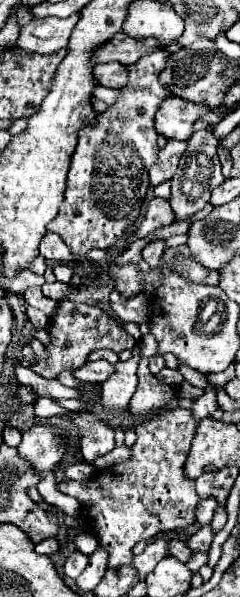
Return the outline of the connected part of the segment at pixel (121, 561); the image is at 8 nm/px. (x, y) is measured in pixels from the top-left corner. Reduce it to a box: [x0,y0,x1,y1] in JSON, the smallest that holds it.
[58,409,198,567]

